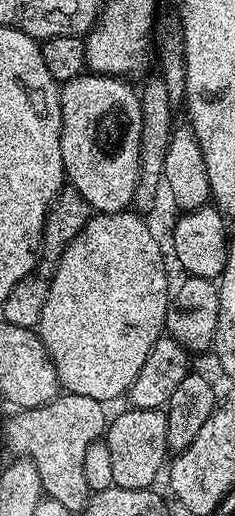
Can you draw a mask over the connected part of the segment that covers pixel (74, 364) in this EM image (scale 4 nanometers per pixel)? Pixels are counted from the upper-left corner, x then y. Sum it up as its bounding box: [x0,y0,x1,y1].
[36,211,171,402]

